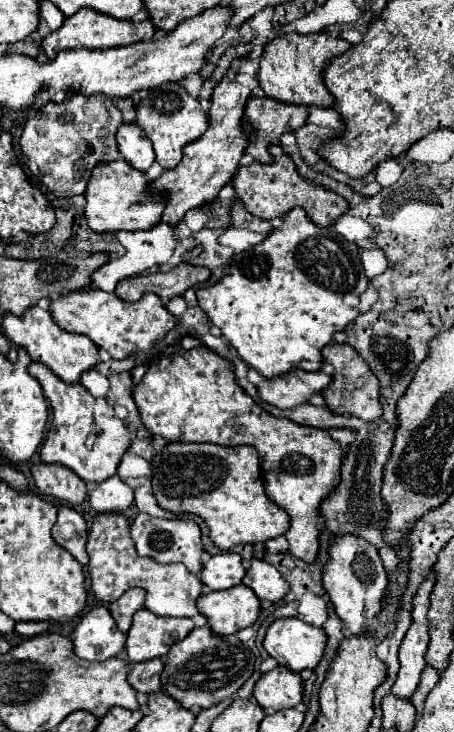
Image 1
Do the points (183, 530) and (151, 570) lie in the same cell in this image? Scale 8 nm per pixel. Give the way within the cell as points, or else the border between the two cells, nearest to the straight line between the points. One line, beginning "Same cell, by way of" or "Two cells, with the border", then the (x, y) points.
Two cells, with the border (131, 522), (131, 536), (139, 556), (151, 557), (161, 564), (184, 564), (190, 573), (199, 576)

